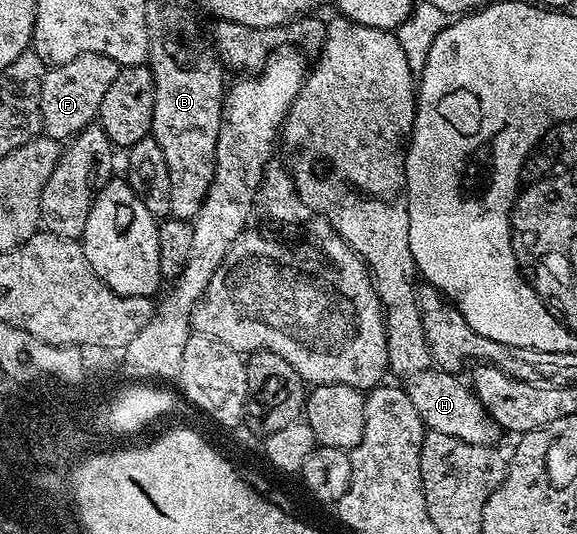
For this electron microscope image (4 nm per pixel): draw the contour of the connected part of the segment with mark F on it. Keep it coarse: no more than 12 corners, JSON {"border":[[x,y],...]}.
{"border":[[88,52],[41,77],[41,131],[65,142],[97,120],[119,65]]}

